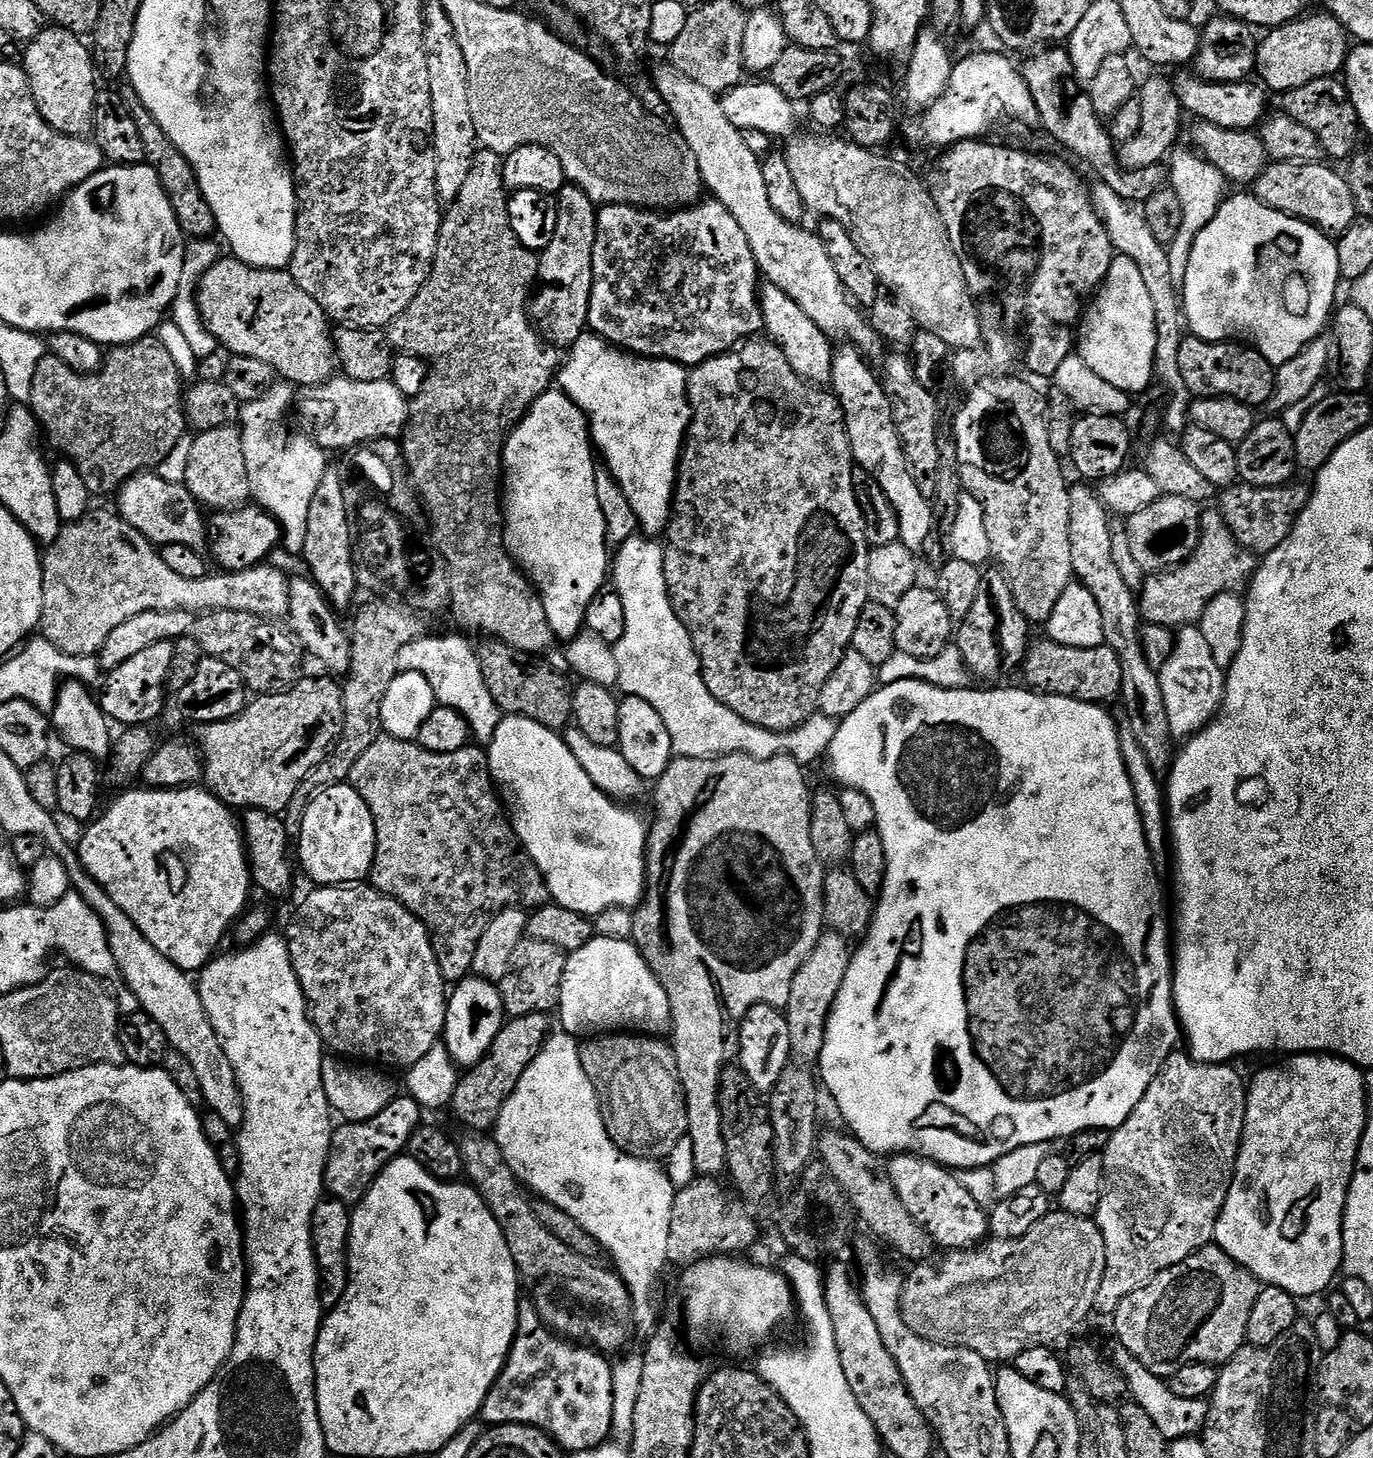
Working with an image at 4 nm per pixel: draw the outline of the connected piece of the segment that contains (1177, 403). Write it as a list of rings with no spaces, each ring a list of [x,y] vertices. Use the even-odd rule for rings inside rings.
[[[1096,182],[1090,188],[1090,199],[1098,218],[1106,226],[1106,234],[1110,238],[1113,249],[1119,255],[1130,258],[1142,273],[1146,282],[1146,290],[1154,301],[1156,315],[1156,357],[1152,363],[1154,380],[1157,385],[1168,391],[1168,401],[1162,409],[1162,424],[1165,429],[1183,433],[1190,423],[1190,393],[1186,382],[1182,378],[1182,366],[1178,366],[1178,350],[1182,346],[1186,335],[1186,324],[1182,319],[1182,300],[1178,295],[1177,281],[1170,274],[1170,258],[1165,244],[1154,238],[1154,230],[1150,230],[1150,222],[1146,222],[1143,207],[1133,204],[1132,201],[1114,194],[1110,186]]]

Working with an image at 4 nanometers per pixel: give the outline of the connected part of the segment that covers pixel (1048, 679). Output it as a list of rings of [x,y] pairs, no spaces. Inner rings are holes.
[[[1041,638],[1037,644],[1035,641],[1024,655],[1023,672],[1025,680],[1023,680],[1023,683],[1031,691],[1046,696],[1074,698],[1087,704],[1107,705],[1109,703],[1107,700],[1113,699],[1115,701],[1122,690],[1122,662],[1118,660],[1118,654],[1114,654],[1114,650],[1110,650],[1105,643],[1093,648],[1071,648],[1070,646],[1062,646],[1053,640]]]

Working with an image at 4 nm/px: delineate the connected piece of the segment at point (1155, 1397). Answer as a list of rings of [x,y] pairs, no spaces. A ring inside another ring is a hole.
[[[1117,1347],[1115,1351],[1111,1363],[1115,1371],[1124,1377],[1124,1383],[1128,1385],[1129,1397],[1140,1404],[1142,1410],[1146,1410],[1146,1415],[1149,1416],[1150,1422],[1154,1422],[1154,1426],[1158,1426],[1162,1438],[1166,1438],[1169,1442],[1191,1440],[1203,1433],[1210,1407],[1207,1399],[1181,1398],[1179,1394],[1174,1394],[1174,1390],[1170,1390],[1165,1377],[1155,1376],[1153,1372],[1146,1370],[1146,1366],[1142,1366],[1142,1362],[1138,1362],[1138,1358],[1131,1356],[1125,1348]]]

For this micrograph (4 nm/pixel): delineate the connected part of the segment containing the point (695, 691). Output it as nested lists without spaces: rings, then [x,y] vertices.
[[[644,534],[631,536],[626,543],[619,545],[614,563],[610,568],[610,580],[614,590],[622,598],[622,606],[626,606],[626,634],[614,645],[618,664],[617,685],[624,696],[645,699],[658,712],[666,724],[672,743],[672,751],[676,756],[685,756],[695,760],[707,760],[709,756],[732,756],[741,752],[744,756],[753,756],[759,760],[775,756],[793,756],[802,766],[809,766],[816,759],[827,757],[828,748],[834,742],[834,734],[838,734],[840,720],[817,711],[802,726],[789,732],[771,732],[762,726],[754,726],[746,722],[730,706],[718,702],[704,681],[704,672],[700,668],[700,659],[692,645],[686,626],[678,618],[674,606],[670,602],[670,594],[666,586],[664,573],[664,544],[659,539],[649,538]]]

